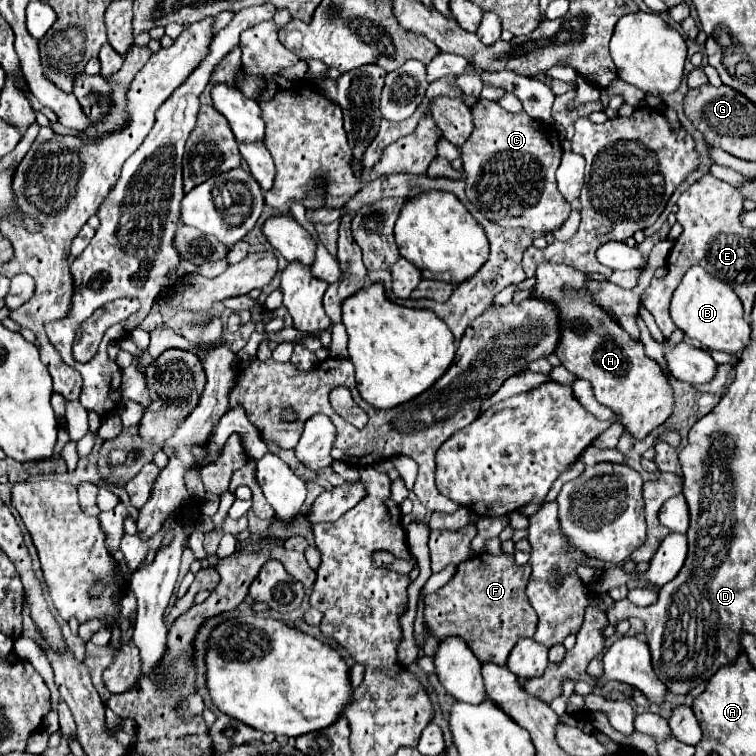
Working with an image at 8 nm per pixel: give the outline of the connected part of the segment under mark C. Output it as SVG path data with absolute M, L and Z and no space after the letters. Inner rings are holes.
M481 99L473 107L473 123L473 135L461 147L469 201L487 219L503 227L521 227L537 233L557 231L571 215L571 203L559 195L555 181L563 153L557 127L531 119L527 113L509 113L489 99Z

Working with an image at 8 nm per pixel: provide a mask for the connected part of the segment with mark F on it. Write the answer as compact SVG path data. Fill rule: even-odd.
M485 553L485 559L481 555L475 555L475 557L463 561L457 567L457 573L453 575L453 579L445 587L441 587L439 591L427 595L425 623L429 625L431 633L437 639L443 639L445 635L463 637L465 643L469 645L469 649L475 653L475 657L481 663L493 661L497 665L505 665L505 661L509 657L509 651L513 649L517 639L531 637L537 629L537 613L533 611L533 607L531 607L531 603L525 595L529 575L531 575L529 565L515 565L513 555L495 557L491 553Z

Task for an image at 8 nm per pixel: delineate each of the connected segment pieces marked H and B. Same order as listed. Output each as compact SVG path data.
M543 263L537 267L535 279L537 283L529 297L551 303L559 313L561 337L555 355L561 365L573 375L591 381L597 401L613 411L621 411L621 423L631 435L649 435L673 411L673 389L659 363L649 359L643 343L633 339L607 309L593 301L593 293L585 289L589 275L563 263Z
M691 267L675 289L671 299L671 319L687 337L697 339L707 349L739 355L751 341L751 327L745 319L741 299L727 283L713 279L703 267Z

